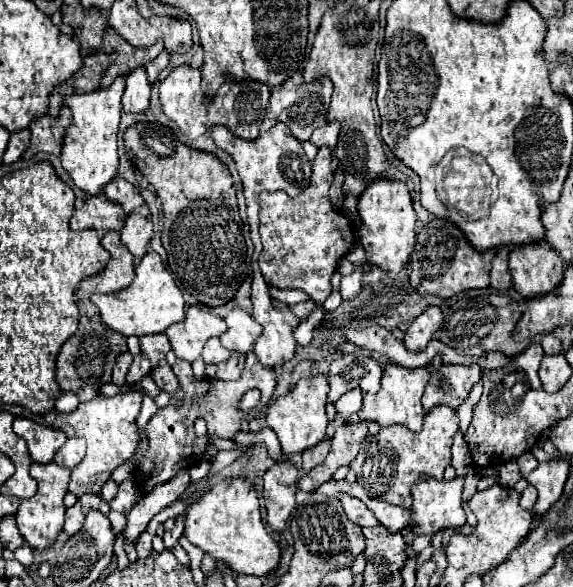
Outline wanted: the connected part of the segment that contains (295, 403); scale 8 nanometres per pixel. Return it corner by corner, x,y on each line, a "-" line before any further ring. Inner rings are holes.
315,375
315,377
299,379
297,385
285,397
279,397
275,403
271,403
267,407
267,423
265,425
277,433
283,453
297,453
297,451
309,449
325,437
327,423
329,423
327,413
325,413
327,393
329,393
327,375

